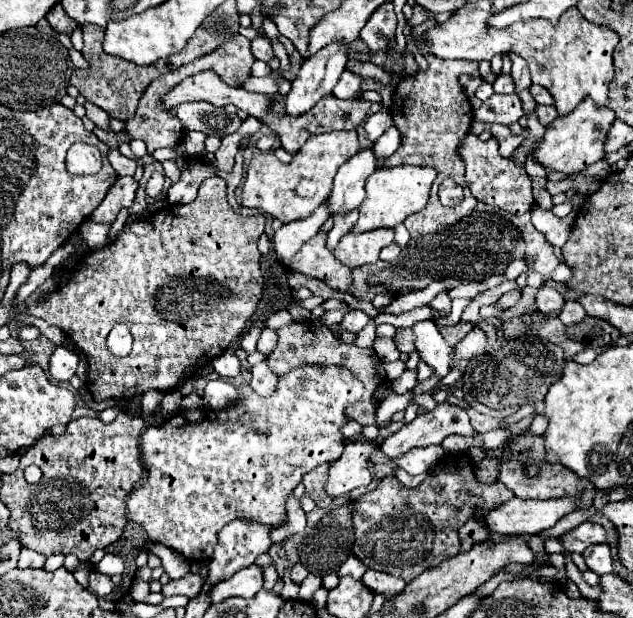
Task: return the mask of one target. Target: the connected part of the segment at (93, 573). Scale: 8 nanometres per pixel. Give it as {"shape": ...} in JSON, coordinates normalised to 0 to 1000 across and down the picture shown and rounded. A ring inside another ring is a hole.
{"shape":[[[150,921],[142,922],[141,948],[144,948],[144,958],[150,958],[153,964],[169,964],[179,955],[175,932],[156,929]]]}

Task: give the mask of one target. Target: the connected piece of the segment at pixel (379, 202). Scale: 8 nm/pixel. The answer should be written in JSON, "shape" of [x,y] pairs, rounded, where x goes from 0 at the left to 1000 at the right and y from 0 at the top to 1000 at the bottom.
{"shape":[[[618,269],[618,272],[599,272],[596,278],[589,278],[580,288],[580,298],[577,298],[580,317],[567,333],[567,356],[558,375],[621,369],[640,359],[643,350],[656,346],[659,340],[668,340],[678,324],[678,307],[687,285],[690,285],[690,275],[678,269]]]}

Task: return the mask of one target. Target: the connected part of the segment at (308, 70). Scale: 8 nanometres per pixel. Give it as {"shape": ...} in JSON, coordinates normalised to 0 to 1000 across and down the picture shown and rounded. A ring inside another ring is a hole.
{"shape":[[[520,71],[498,91],[485,94],[463,129],[460,149],[453,152],[450,184],[476,188],[488,181],[510,155],[523,152],[539,117],[545,113],[548,94],[551,81],[539,71]]]}

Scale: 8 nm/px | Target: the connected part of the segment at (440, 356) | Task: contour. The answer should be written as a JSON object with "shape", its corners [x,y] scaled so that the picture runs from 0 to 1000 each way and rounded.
{"shape":[[[668,518],[652,528],[656,534],[656,560],[662,570],[662,579],[684,595],[690,612],[700,612],[709,605],[709,589],[716,583],[716,563],[706,560],[700,544],[694,540],[684,518]]]}

